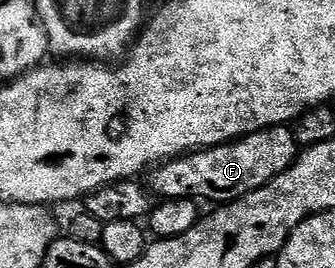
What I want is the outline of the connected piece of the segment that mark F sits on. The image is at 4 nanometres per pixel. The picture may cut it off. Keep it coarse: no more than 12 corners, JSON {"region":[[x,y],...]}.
{"region":[[292,127],[156,165],[161,200],[220,206],[267,186],[291,167]]}

